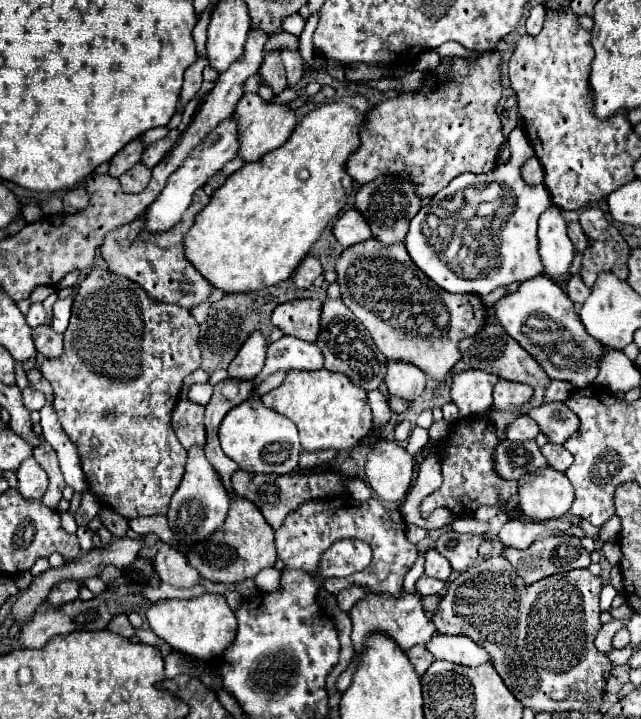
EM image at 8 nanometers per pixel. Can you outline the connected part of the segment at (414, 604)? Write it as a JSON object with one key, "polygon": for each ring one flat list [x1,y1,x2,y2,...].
{"polygon":[[406,591,402,597,368,593,362,599,362,603,358,603,358,607,350,611,350,619,352,619,352,643,354,643,356,653,358,651,362,653,366,649,366,639,372,633,382,633,382,635,390,637,402,651,408,651,414,645,426,645,430,641,430,637,436,633,436,629,432,627,432,621,424,615,422,599,414,597]]}

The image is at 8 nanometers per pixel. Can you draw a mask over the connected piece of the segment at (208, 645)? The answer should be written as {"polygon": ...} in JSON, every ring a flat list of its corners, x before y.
{"polygon":[[206,593,196,599,166,599,164,603,154,603,146,611,150,629,162,637,172,649,184,651,198,657,200,661,218,659,236,639,236,615,228,607,222,595]]}

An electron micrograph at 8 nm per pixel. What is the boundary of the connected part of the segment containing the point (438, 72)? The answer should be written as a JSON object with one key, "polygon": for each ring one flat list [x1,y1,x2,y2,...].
{"polygon":[[498,49,480,53,476,59,464,57,442,57,440,65,430,69,424,75,420,89,398,93,374,109,368,111,362,127,360,127,360,149,348,161,348,175,364,185,376,177,400,177,408,179,416,187,416,195,420,199,430,199,438,191,442,191,454,177,470,171,470,173,488,173,498,165,500,147,506,137,502,131,500,117,496,113,498,101,502,99,502,53]]}

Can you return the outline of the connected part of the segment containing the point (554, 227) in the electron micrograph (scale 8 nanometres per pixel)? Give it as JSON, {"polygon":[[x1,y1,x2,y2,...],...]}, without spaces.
{"polygon":[[552,205,540,217,538,225,538,241,540,241,540,257,544,263,544,275,556,281,562,289,566,289,570,281,570,265,574,259,574,247,570,237,566,235,566,221,556,205]]}

